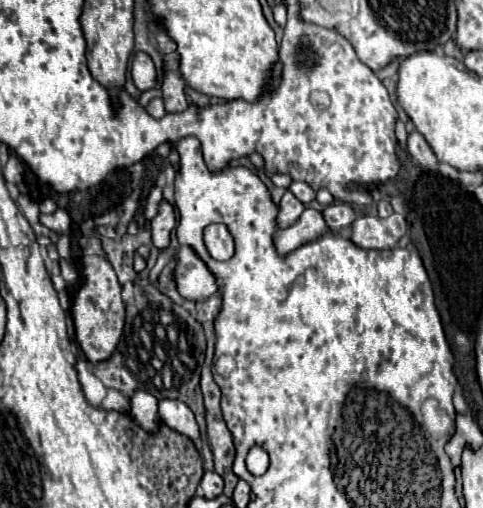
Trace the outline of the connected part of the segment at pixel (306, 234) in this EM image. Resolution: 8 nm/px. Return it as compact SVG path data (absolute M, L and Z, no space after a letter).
M307 207L295 225L291 225L285 231L275 233L273 245L275 245L275 251L279 255L287 255L297 247L301 247L309 241L315 241L325 231L327 231L327 225L323 223L321 211L315 211L315 209Z

